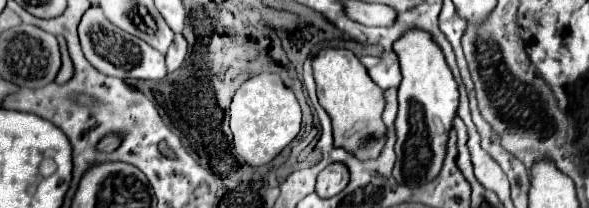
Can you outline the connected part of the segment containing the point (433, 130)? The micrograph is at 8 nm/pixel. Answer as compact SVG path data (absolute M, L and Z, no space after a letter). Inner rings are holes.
M411 28L393 44L393 50L403 72L399 86L399 114L395 120L397 164L393 176L399 184L413 188L431 182L431 178L435 178L443 166L445 142L457 114L459 92L457 82L453 80L453 74L445 62L443 50L429 32Z

